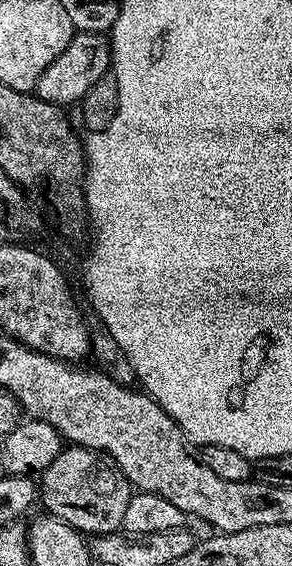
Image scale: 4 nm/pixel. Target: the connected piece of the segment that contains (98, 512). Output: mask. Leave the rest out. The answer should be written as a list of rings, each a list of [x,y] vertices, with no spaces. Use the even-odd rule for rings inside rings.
[[[65,445],[60,455],[39,475],[38,498],[49,515],[60,518],[85,536],[114,534],[123,527],[126,504],[134,487],[107,454],[84,446]]]

